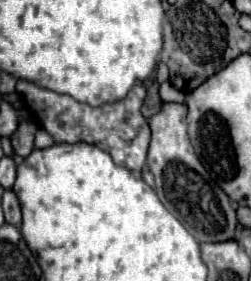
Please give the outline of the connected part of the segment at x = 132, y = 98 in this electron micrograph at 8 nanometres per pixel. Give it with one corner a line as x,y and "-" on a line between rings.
18,81
18,83
16,83
16,93
22,97
24,107
34,115
34,119
38,117
40,125
52,135
54,143
78,143
78,141
86,141
86,143
104,147
104,149
112,155
112,161
114,161
116,165
120,165
120,167
126,167
126,169
130,169
130,171
140,171
140,169
144,169
144,165
146,165
148,141
150,141
148,123
146,123
146,119
144,119
142,113
140,113
140,107
142,107
142,101
144,101
144,95
146,95
146,89
144,89
144,87
132,87
130,93
128,93
122,101
106,103
106,105
100,105
100,107
90,107
90,105
86,105
86,103
80,103
80,101
72,99
70,95
54,93
54,91
50,91
50,89
38,87
38,85
30,83
30,81

